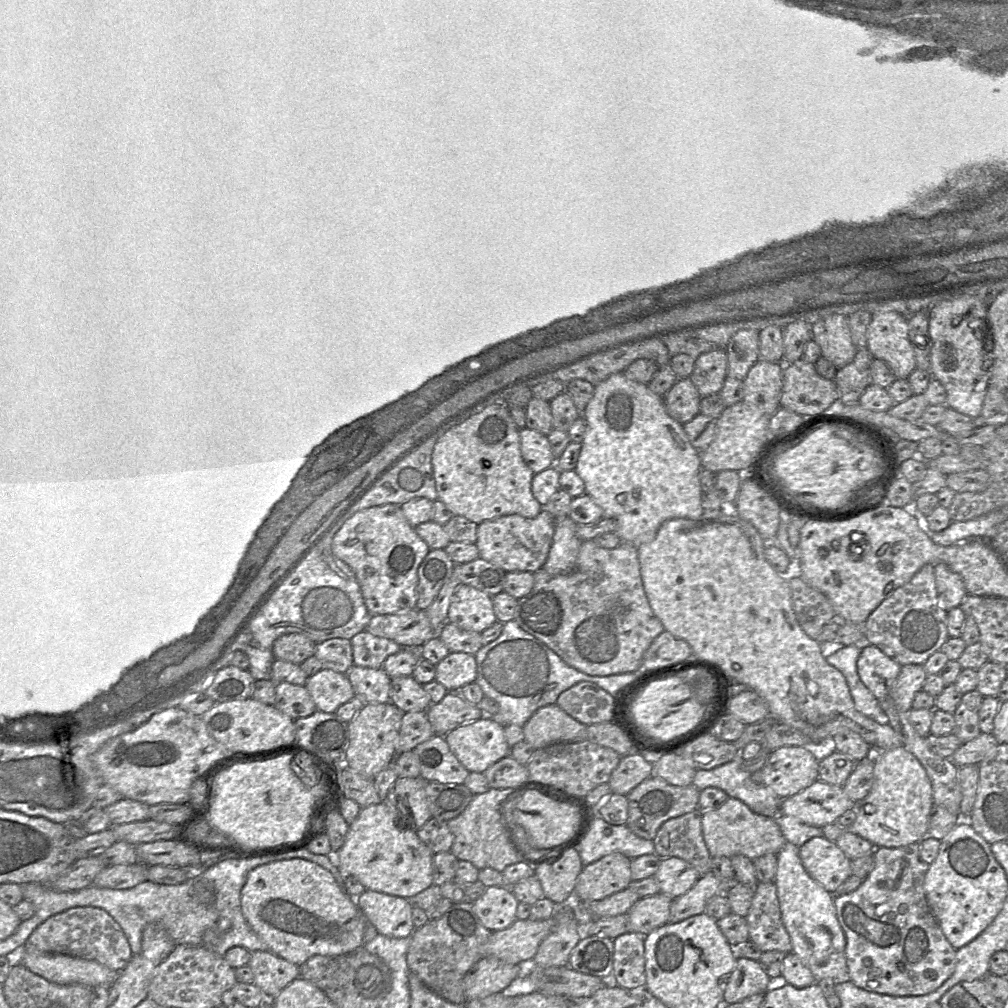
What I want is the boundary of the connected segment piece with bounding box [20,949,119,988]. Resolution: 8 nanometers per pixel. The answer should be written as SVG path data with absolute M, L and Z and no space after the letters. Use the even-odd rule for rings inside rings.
M25 949L20 963L46 980L61 985L111 986L119 974L94 960L65 954L34 953Z

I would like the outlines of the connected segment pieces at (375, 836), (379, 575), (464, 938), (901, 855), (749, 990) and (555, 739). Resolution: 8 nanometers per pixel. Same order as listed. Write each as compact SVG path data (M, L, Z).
M382 801L379 804L369 805L367 807L361 808L356 819L349 825L349 830L346 835L345 842L340 850L333 854L336 866L342 877L346 878L348 876L354 876L367 890L372 890L376 892L386 893L393 896L410 898L418 893L422 892L426 888L433 884L433 874L432 874L432 859L434 853L431 849L423 842L417 835L415 830L401 830L394 822L394 811L386 801Z
M385 504L357 512L332 541L332 552L355 573L371 615L417 609L418 567L430 548L406 520L401 505Z
M454 903L440 918L415 928L406 956L410 972L430 990L454 1004L466 1004L464 977L484 956L484 945L491 935L475 914L472 903Z
M920 842L898 848L875 848L874 868L854 891L834 897L837 919L845 934L850 981L868 992L890 996L921 996L938 989L954 972L956 950L930 910L924 891L929 864L920 858Z
M738 957L736 966L724 981L723 1004L734 1004L749 996L765 993L774 983L759 961Z
M556 703L539 708L524 724L523 730L524 740L534 749L587 739L587 725L568 715Z

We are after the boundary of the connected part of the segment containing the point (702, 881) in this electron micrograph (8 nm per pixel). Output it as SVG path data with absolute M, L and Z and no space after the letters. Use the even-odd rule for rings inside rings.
M712 872L701 876L688 892L672 900L667 923L677 923L704 913L712 897L727 895L737 884L735 878L718 878Z

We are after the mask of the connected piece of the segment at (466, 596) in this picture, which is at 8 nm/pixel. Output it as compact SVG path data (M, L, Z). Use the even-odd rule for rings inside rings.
M460 584L452 596L447 621L461 629L482 633L497 621L492 597Z

